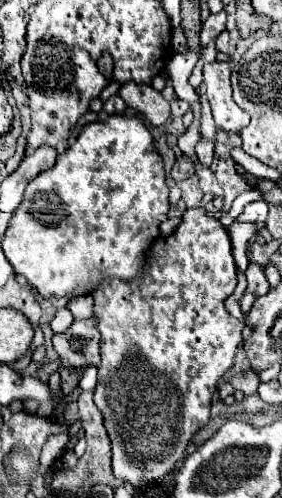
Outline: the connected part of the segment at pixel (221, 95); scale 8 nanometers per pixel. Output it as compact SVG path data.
M211 62L203 68L205 96L211 104L217 128L225 132L241 132L249 124L249 114L241 110L231 96L231 62Z

